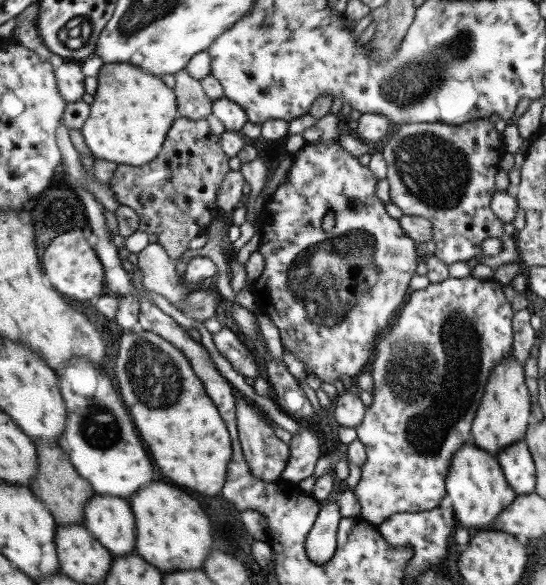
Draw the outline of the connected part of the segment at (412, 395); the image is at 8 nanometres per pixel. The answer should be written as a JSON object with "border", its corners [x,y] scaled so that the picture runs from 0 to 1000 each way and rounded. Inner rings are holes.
{"border":[[[855,470],[848,475],[819,474],[804,484],[788,484],[778,494],[753,497],[751,508],[734,525],[734,538],[720,549],[716,561],[703,568],[703,573],[690,583],[687,610],[676,627],[676,636],[685,646],[687,670],[683,672],[683,692],[672,696],[668,716],[658,730],[658,752],[661,752],[674,776],[672,790],[661,800],[661,817],[658,826],[648,832],[648,841],[661,858],[663,880],[678,892],[696,897],[712,884],[727,877],[764,877],[791,872],[804,863],[804,856],[815,850],[815,814],[819,802],[826,795],[832,776],[844,761],[863,761],[863,716],[868,715],[874,689],[879,687],[886,672],[892,644],[899,631],[918,615],[925,615],[938,602],[940,566],[936,561],[941,532],[936,528],[932,516],[925,513],[921,487],[903,477],[881,479]]]}

